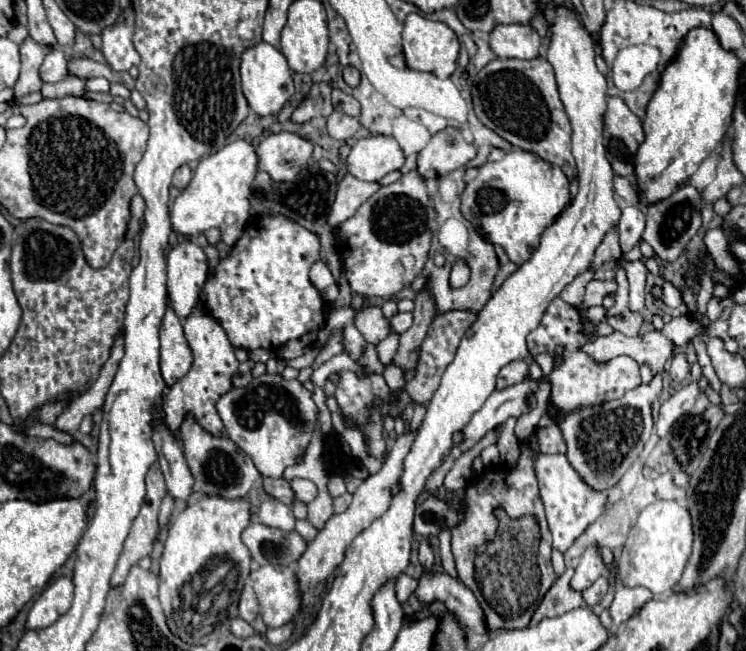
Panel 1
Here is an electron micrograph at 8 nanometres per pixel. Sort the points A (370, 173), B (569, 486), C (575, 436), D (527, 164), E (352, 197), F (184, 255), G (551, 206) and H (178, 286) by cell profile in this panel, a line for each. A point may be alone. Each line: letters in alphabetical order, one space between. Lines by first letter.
A
B
C
D G
E
F H

